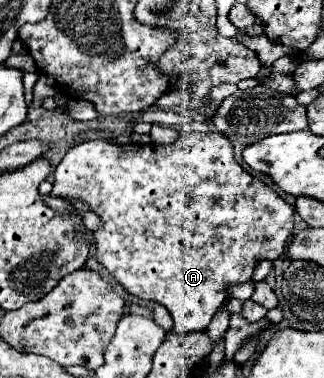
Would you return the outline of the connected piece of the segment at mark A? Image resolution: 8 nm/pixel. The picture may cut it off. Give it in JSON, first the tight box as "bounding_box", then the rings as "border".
{"bounding_box":[53,131,295,335],"border":[[[207,131],[207,133],[181,133],[177,137],[177,141],[169,143],[169,145],[157,145],[157,143],[149,143],[149,145],[139,145],[139,143],[129,143],[129,145],[115,145],[111,141],[105,139],[93,139],[93,141],[83,141],[79,145],[75,145],[73,149],[67,151],[67,155],[63,157],[63,161],[57,165],[55,173],[53,173],[53,195],[55,197],[77,197],[85,203],[89,203],[91,211],[95,211],[101,221],[103,227],[99,231],[95,231],[95,243],[97,243],[97,261],[105,265],[105,269],[109,269],[115,279],[133,295],[141,297],[141,299],[149,299],[155,303],[161,303],[167,307],[167,311],[173,317],[173,331],[179,335],[187,335],[187,333],[197,333],[197,331],[205,331],[211,317],[215,315],[217,307],[221,303],[225,303],[225,289],[229,285],[239,285],[239,283],[247,283],[253,275],[255,265],[261,259],[267,261],[275,261],[285,253],[285,247],[289,245],[289,239],[293,239],[295,235],[295,207],[289,205],[285,199],[281,199],[269,185],[265,185],[261,179],[249,175],[237,161],[235,161],[235,153],[233,153],[233,145],[229,143],[229,139],[217,131]]]}

